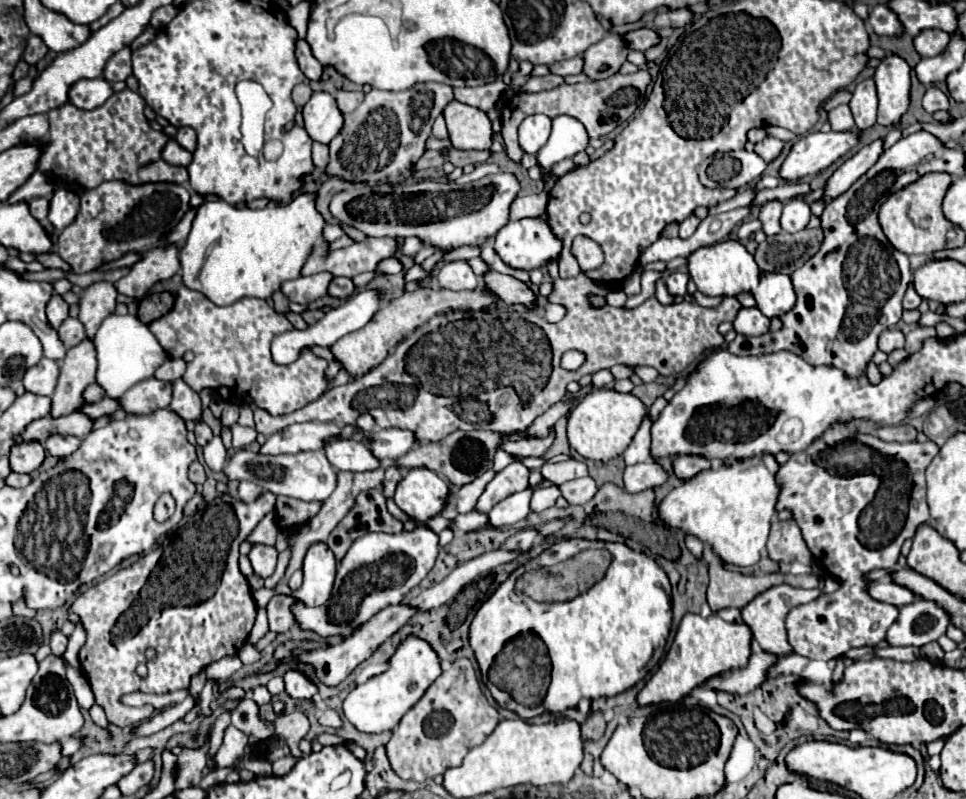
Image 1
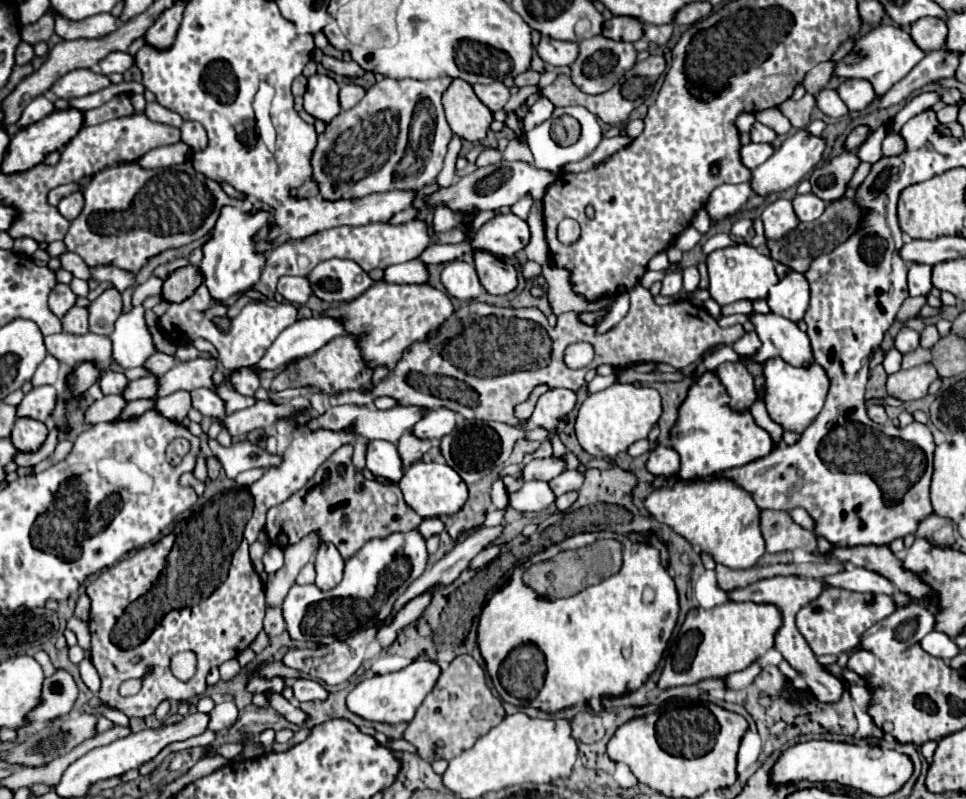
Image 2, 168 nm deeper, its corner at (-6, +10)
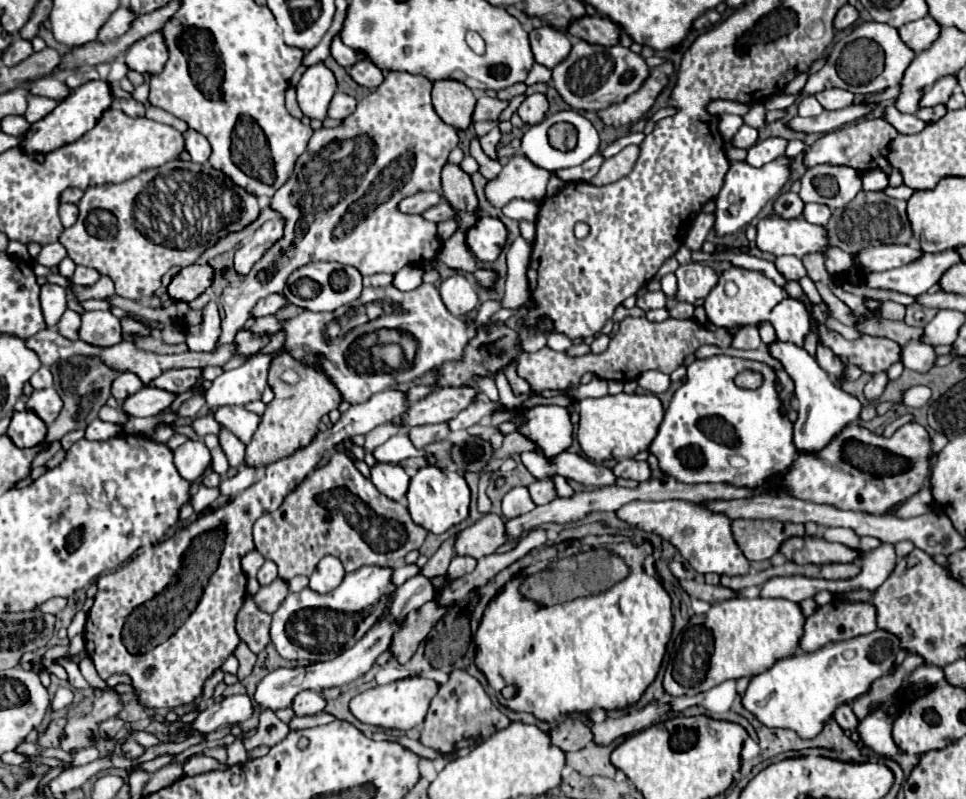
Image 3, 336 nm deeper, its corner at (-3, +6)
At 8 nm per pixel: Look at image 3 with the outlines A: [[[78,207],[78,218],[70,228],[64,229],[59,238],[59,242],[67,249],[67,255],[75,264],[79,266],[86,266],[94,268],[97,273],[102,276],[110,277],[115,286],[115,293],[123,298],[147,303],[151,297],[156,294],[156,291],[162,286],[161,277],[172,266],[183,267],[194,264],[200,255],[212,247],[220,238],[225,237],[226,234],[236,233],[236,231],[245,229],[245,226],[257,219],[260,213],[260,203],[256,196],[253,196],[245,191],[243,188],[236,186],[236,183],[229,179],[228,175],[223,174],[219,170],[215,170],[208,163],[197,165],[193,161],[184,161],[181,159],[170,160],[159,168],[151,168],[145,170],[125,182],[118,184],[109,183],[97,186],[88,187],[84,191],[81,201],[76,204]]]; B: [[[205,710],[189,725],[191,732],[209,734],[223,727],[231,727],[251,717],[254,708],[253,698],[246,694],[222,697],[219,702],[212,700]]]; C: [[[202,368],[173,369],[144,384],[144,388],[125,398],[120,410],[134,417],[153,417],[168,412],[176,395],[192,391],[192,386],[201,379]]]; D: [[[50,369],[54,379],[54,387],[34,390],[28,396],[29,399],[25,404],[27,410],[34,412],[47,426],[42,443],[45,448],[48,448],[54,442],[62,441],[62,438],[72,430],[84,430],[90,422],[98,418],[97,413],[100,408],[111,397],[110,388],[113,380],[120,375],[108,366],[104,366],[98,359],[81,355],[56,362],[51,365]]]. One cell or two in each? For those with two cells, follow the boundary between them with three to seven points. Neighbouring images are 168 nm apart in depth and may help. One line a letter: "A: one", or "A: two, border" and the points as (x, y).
A: one
B: one
C: two, border (144, 386), (158, 387), (176, 394)
D: two, border (54, 386), (62, 406), (56, 418), (47, 426)

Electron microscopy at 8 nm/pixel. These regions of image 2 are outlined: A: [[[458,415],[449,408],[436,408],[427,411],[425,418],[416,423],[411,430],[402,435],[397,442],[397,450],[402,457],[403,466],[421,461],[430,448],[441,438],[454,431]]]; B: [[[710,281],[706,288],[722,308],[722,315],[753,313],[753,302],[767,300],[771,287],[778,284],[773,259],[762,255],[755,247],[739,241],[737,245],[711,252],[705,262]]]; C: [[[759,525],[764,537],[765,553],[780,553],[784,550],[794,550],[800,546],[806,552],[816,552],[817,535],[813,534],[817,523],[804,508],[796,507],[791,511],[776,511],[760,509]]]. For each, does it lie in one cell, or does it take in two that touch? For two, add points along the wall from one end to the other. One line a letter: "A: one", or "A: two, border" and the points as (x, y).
A: two, border (411, 430), (420, 437), (431, 438), (434, 442)
B: two, border (752, 303), (748, 300), (737, 300), (722, 307)
C: two, border (789, 511), (789, 515), (797, 523), (812, 531)

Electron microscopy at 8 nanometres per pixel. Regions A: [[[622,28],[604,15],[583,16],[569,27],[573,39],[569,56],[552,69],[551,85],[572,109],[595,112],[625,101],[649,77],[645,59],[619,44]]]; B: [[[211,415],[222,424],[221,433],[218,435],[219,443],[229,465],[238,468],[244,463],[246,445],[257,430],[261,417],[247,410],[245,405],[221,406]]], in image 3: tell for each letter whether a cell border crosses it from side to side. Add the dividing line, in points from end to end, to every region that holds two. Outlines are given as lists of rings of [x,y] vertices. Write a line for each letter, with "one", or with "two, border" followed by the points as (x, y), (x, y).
A: two, border (573, 40), (579, 38), (590, 43), (605, 46), (618, 44)
B: two, border (222, 428), (224, 427), (232, 431), (246, 444)

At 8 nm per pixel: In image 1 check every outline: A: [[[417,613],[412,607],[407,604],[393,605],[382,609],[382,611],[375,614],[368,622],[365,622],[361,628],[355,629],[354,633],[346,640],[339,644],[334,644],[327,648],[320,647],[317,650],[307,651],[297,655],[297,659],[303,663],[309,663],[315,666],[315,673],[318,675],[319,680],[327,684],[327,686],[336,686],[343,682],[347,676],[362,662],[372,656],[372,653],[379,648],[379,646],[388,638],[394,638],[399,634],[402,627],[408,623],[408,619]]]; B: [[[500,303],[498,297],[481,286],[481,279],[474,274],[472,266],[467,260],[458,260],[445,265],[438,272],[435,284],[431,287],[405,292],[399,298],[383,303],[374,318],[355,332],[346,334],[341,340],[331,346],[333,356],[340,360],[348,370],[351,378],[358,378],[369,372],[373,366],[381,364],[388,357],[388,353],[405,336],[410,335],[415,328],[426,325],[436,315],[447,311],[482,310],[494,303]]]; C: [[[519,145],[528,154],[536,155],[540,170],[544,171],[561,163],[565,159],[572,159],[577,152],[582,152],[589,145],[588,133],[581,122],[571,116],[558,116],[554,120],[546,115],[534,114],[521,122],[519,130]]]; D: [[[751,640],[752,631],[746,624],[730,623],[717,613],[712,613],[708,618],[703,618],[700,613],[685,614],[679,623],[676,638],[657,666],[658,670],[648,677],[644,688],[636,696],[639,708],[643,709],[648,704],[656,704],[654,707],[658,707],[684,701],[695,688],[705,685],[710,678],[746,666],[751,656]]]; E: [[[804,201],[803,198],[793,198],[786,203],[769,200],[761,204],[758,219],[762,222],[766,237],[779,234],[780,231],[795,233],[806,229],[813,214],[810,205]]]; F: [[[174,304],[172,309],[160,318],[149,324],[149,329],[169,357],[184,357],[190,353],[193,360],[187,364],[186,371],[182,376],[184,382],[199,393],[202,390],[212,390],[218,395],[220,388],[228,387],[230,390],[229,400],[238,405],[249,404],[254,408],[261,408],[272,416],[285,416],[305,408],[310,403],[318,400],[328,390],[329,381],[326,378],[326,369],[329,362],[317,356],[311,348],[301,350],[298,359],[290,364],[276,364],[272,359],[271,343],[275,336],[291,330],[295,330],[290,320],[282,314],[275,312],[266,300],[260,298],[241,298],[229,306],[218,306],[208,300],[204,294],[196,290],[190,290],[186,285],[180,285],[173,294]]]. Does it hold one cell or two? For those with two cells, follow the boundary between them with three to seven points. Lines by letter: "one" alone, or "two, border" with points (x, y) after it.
A: one
B: two, border (435, 284), (452, 290), (472, 289), (480, 286)
C: two, border (552, 120), (549, 136), (545, 144), (537, 152), (537, 155)
D: one
E: two, border (784, 203), (779, 218), (782, 230)
F: one

